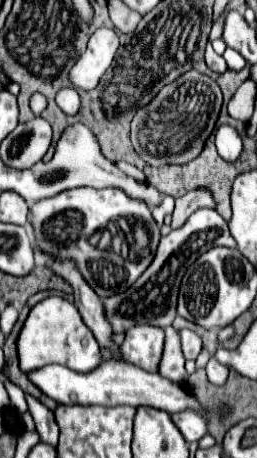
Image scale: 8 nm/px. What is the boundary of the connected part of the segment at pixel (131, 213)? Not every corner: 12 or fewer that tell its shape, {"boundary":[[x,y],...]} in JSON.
{"boundary":[[119,188],[33,206],[41,252],[101,296],[131,288],[161,230]]}

